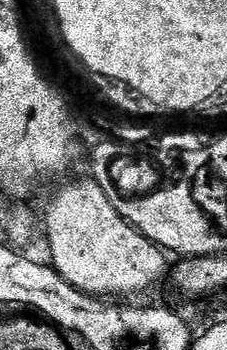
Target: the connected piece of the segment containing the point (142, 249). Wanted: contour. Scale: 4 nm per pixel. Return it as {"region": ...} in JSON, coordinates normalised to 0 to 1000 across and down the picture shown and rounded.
{"region":[[[370,503],[339,520],[300,520],[211,577],[211,603],[194,611],[194,657],[211,666],[211,714],[229,723],[229,757],[326,823],[410,846],[493,846],[476,840],[573,840],[590,829],[634,829],[665,806],[722,783],[727,717],[626,663],[608,663],[467,571],[467,549],[401,503]]]}

